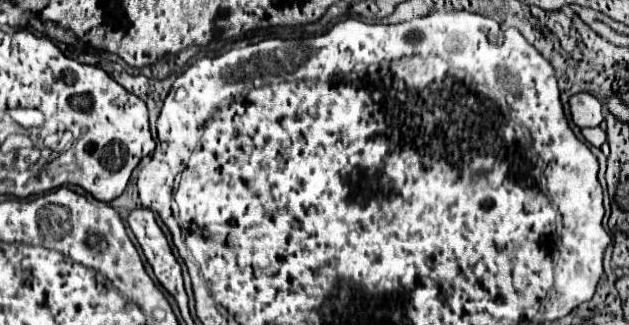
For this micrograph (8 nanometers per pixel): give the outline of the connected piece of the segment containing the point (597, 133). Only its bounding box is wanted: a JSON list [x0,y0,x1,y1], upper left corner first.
[582,128,606,148]

